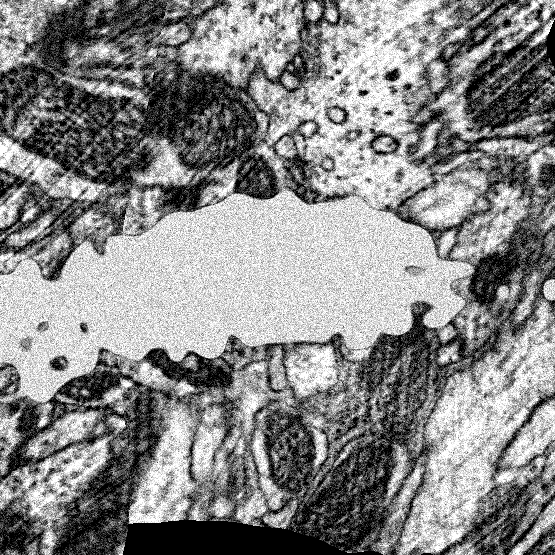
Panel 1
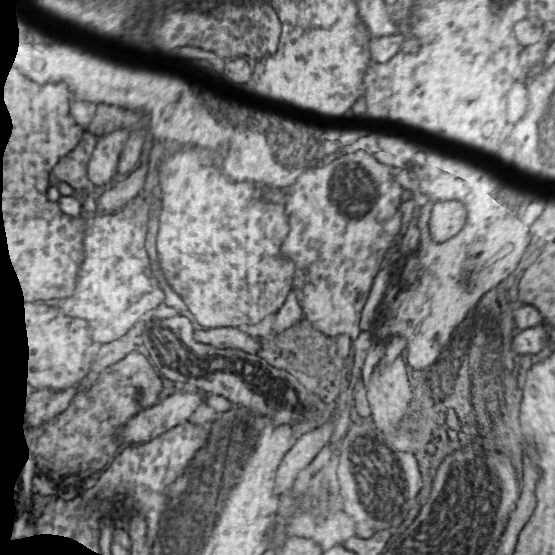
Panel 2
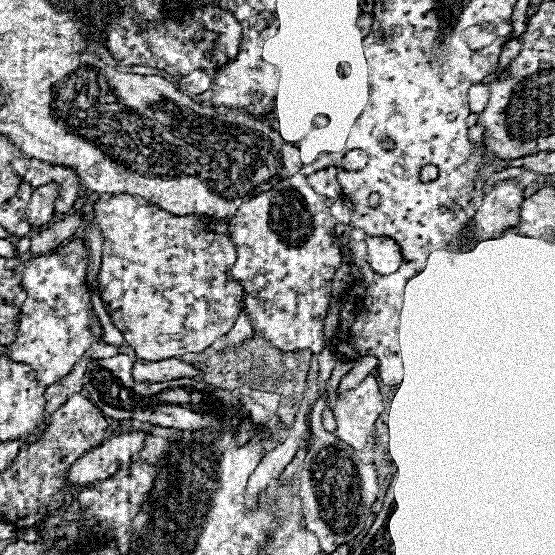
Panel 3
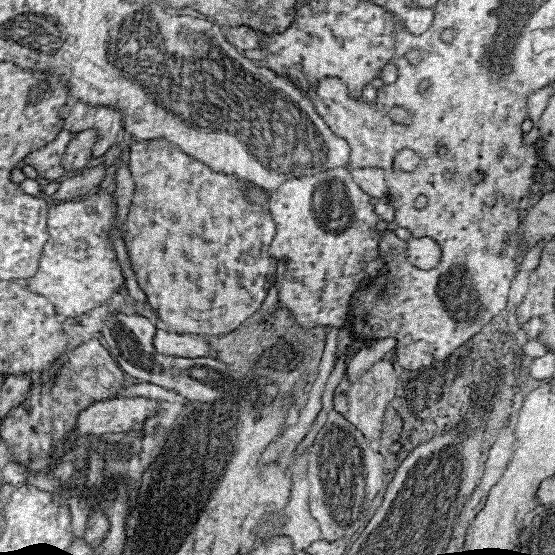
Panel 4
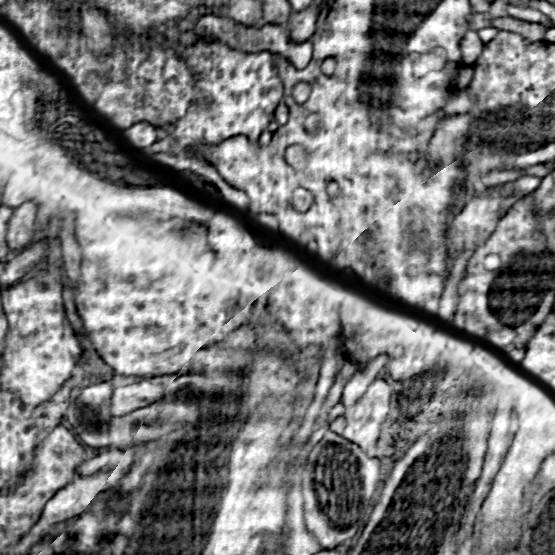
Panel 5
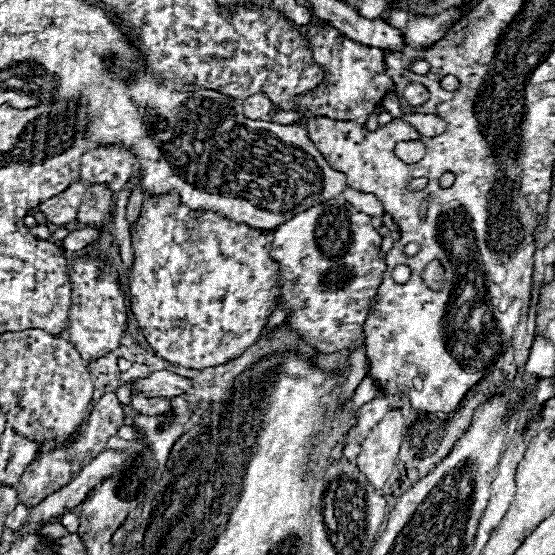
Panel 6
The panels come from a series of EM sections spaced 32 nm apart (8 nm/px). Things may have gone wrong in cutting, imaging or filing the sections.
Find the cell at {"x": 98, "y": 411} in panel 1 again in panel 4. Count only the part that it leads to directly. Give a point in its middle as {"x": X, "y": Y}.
{"x": 118, "y": 416}

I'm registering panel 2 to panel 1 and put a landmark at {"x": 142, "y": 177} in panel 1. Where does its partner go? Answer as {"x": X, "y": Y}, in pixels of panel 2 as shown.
{"x": 236, "y": 168}

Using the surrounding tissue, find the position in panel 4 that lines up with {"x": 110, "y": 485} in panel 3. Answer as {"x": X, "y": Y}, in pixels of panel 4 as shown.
{"x": 124, "y": 440}

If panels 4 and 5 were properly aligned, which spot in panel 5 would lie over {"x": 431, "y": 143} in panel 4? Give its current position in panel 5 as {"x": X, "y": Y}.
{"x": 320, "y": 179}

